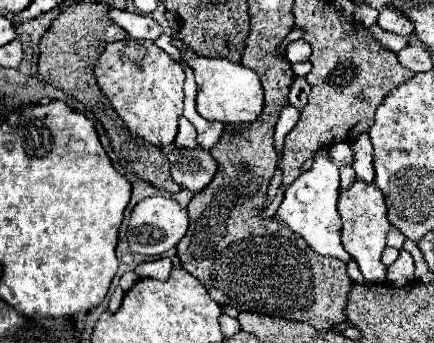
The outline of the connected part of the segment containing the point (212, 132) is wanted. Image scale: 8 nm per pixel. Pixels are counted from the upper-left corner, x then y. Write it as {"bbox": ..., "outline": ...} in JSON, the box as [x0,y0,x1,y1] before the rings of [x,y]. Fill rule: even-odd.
{"bbox":[181,62,223,150],"outline":[[[181,62],[183,70],[185,70],[185,108],[183,108],[183,116],[197,128],[197,142],[201,148],[209,150],[211,146],[217,144],[221,132],[223,132],[223,124],[219,122],[209,122],[205,118],[201,118],[195,112],[195,96],[197,96],[197,84],[195,84],[195,74],[193,70]]]}

